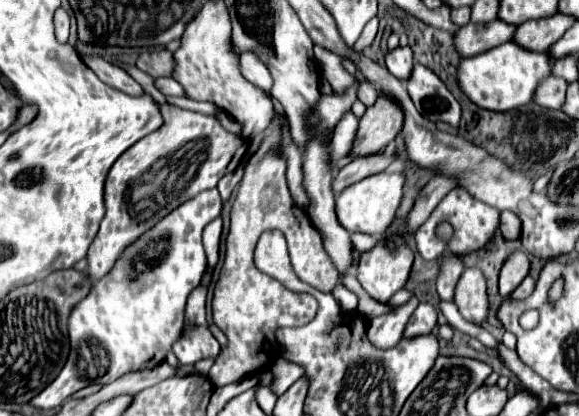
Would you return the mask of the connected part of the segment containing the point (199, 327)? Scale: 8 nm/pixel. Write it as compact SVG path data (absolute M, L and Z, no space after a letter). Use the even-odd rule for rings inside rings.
M199 285L188 296L185 308L184 334L173 345L181 365L193 365L207 357L217 357L221 351L217 339L209 330L206 319L207 286Z

